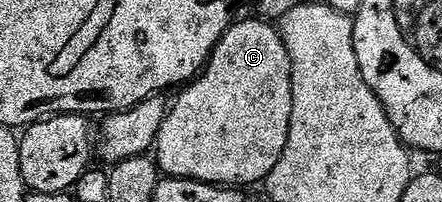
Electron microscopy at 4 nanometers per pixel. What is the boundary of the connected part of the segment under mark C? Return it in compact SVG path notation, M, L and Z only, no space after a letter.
M256 18L234 22L201 74L168 108L155 144L155 162L166 176L222 185L261 185L283 157L293 108L291 61L280 30Z

